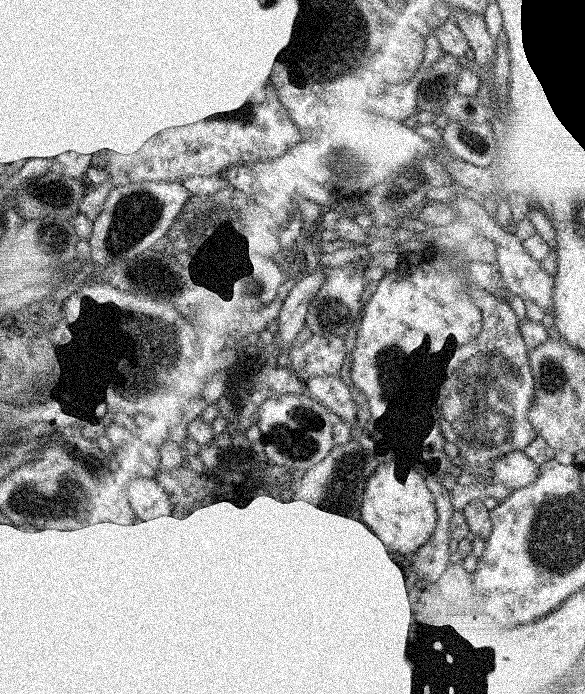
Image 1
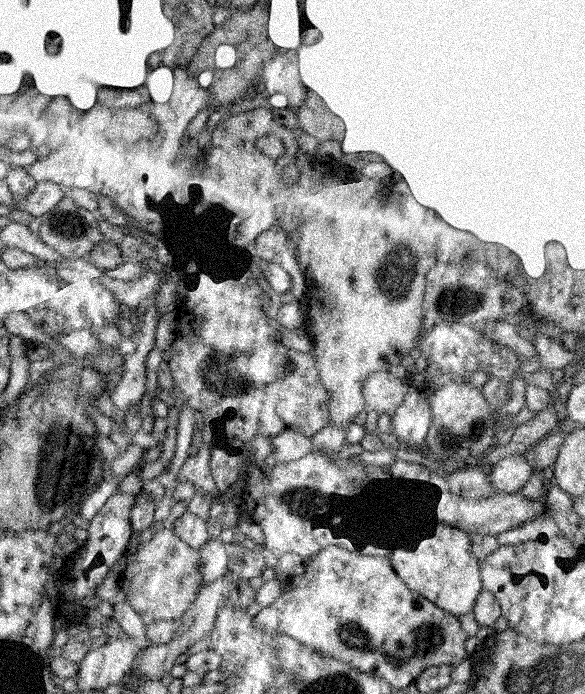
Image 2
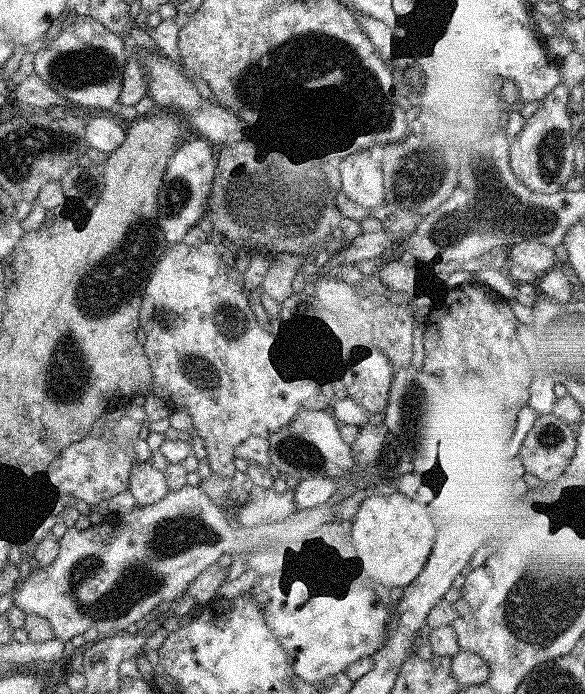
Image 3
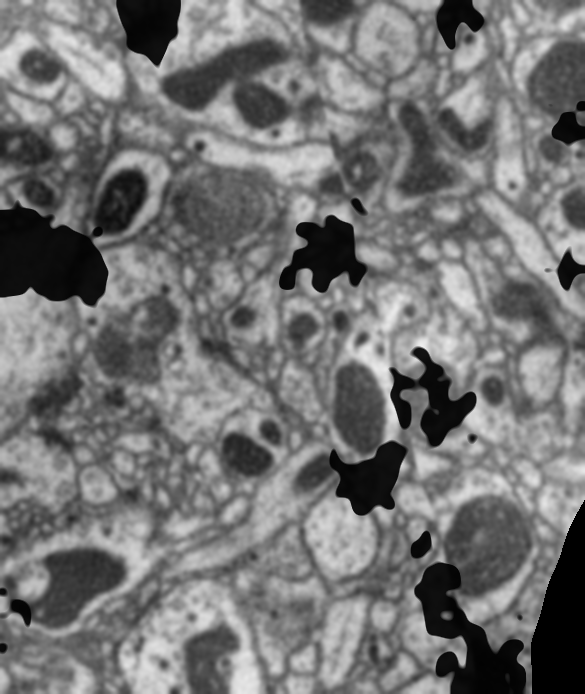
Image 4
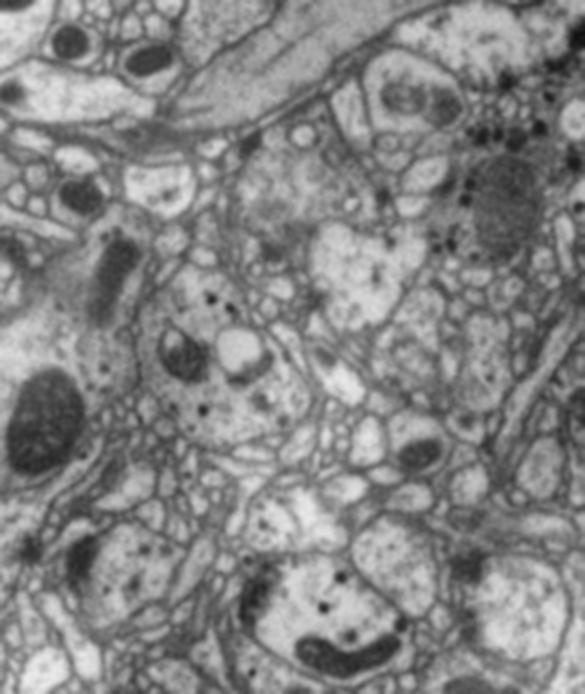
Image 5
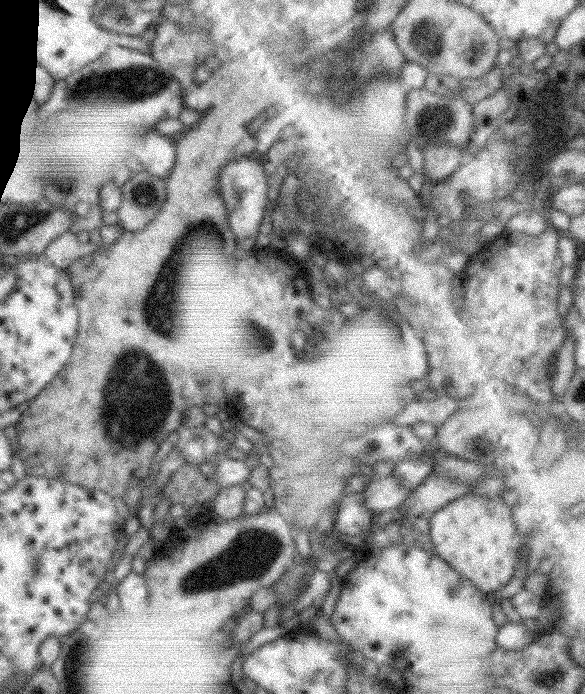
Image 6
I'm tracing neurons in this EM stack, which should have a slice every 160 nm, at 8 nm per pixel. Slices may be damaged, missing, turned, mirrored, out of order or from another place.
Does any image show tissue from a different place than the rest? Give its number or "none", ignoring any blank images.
none

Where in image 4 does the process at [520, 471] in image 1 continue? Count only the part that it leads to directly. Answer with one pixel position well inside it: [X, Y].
[413, 499]

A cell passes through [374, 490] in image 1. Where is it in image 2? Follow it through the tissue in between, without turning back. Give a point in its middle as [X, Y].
[436, 561]

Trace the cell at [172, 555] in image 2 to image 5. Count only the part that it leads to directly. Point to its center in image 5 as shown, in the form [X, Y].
[118, 574]

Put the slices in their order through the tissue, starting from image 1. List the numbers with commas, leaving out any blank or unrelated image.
1, 4, 3, 6, 5, 2

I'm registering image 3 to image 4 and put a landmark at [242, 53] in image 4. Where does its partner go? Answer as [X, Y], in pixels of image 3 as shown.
[295, 53]

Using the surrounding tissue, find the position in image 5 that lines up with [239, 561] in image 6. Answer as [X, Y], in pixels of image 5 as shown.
[156, 569]

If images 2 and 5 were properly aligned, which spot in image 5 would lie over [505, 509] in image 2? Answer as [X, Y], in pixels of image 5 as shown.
[467, 519]

